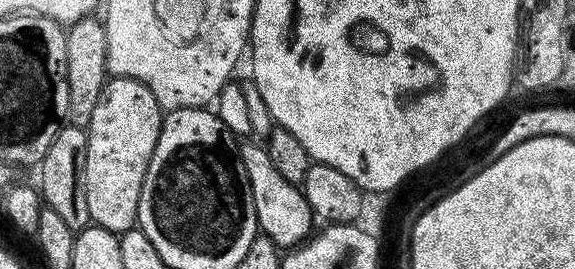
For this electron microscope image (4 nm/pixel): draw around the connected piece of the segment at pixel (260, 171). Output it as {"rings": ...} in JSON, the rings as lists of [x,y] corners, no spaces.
{"rings":[[[248,140],[244,143],[238,150],[238,162],[246,179],[248,195],[252,197],[257,227],[262,231],[263,237],[269,238],[276,246],[295,248],[301,245],[314,230],[312,210],[308,207],[309,199],[300,186],[282,180],[278,168],[270,164],[267,149],[259,141]]]}

